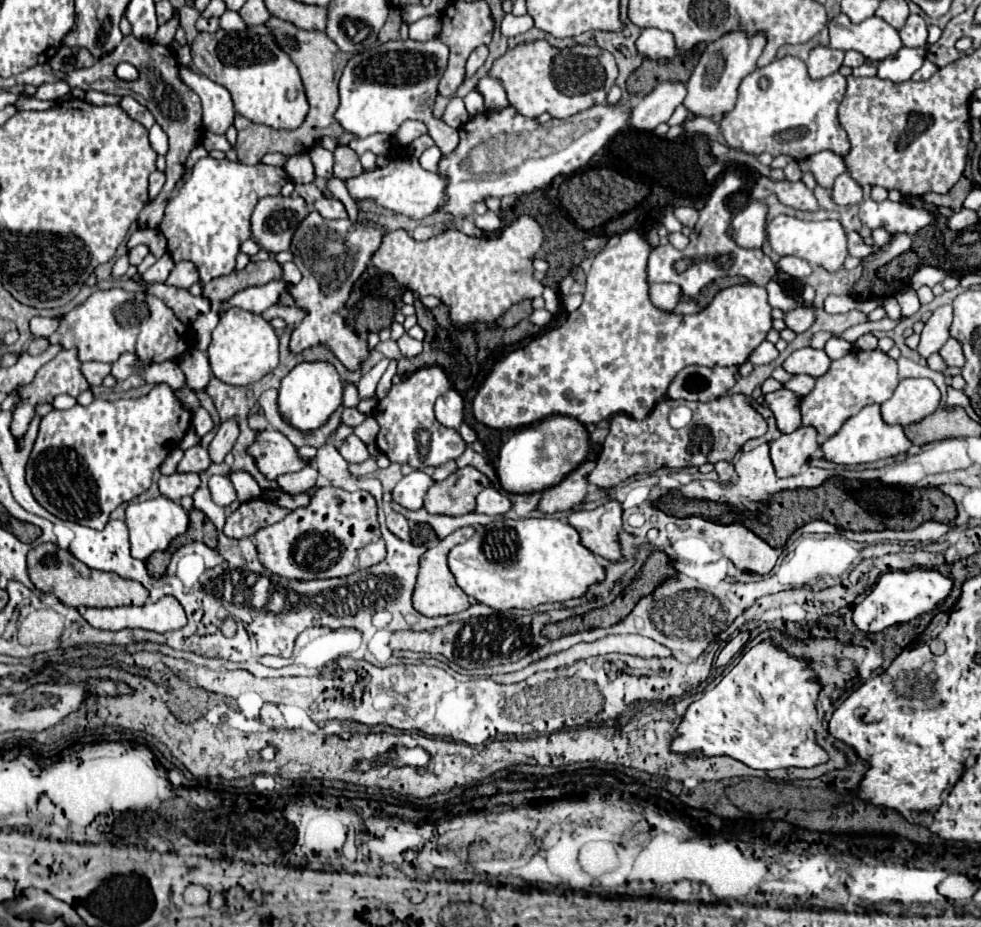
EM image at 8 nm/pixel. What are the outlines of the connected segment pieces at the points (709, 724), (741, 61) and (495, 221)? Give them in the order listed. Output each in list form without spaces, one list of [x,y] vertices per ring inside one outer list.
[[[762,642],[744,652],[722,682],[706,690],[700,702],[688,708],[678,726],[678,736],[672,740],[672,752],[694,754],[700,750],[706,756],[728,754],[760,770],[818,766],[828,758],[814,740],[818,692],[820,684],[814,680],[808,662],[788,656],[772,642]]]
[[[732,32],[722,36],[718,42],[712,42],[706,46],[704,54],[700,56],[698,66],[694,68],[688,84],[686,84],[686,98],[684,108],[692,116],[704,116],[714,120],[716,124],[722,122],[722,118],[734,108],[738,86],[746,74],[750,74],[756,68],[756,60],[766,44],[766,38],[762,34],[756,34],[748,38],[744,32]]]
[[[486,212],[484,216],[476,216],[474,218],[474,224],[482,230],[482,232],[486,232],[486,234],[492,234],[492,232],[496,232],[496,230],[502,230],[504,226],[506,226],[506,222],[498,216],[498,214],[494,214],[494,212]]]

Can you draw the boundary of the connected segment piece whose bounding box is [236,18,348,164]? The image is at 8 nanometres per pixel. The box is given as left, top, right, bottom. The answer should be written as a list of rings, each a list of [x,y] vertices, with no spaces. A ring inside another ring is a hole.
[[[270,18],[266,22],[266,26],[270,26],[274,30],[276,42],[282,46],[282,50],[286,50],[286,54],[292,58],[292,62],[300,70],[304,90],[306,90],[306,96],[310,102],[310,112],[298,130],[276,130],[270,126],[254,124],[244,116],[236,116],[236,130],[238,130],[236,154],[238,154],[240,164],[258,164],[266,152],[280,152],[286,156],[302,154],[302,152],[308,152],[322,136],[338,138],[344,134],[340,122],[334,118],[334,112],[338,110],[338,104],[340,104],[338,80],[342,74],[342,68],[348,62],[348,54],[340,52],[338,46],[334,46],[334,42],[330,42],[330,38],[326,38],[324,32],[300,30],[294,24],[284,22],[280,18]]]

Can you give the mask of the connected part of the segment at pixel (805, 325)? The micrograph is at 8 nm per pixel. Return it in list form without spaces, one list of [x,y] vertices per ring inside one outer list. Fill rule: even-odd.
[[[812,306],[790,310],[790,312],[786,312],[786,316],[784,316],[786,326],[788,326],[792,332],[796,332],[796,334],[808,330],[810,324],[812,324],[812,320],[814,320],[814,308],[812,308]]]

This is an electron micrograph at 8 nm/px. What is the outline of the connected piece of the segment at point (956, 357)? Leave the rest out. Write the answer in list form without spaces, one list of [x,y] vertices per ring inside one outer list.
[[[948,338],[948,342],[940,348],[940,356],[944,358],[944,362],[952,368],[952,366],[958,366],[962,368],[964,366],[964,354],[962,354],[962,346],[956,338]]]

